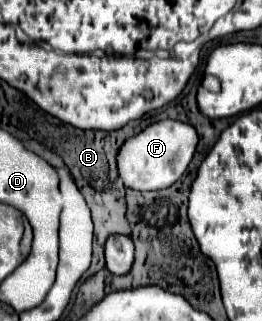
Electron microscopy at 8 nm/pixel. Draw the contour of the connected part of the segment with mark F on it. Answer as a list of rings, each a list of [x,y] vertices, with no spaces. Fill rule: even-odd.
[[[159,120],[121,144],[121,148],[117,150],[117,172],[125,188],[131,190],[149,192],[169,188],[187,170],[197,142],[199,136],[191,124],[179,120]]]

